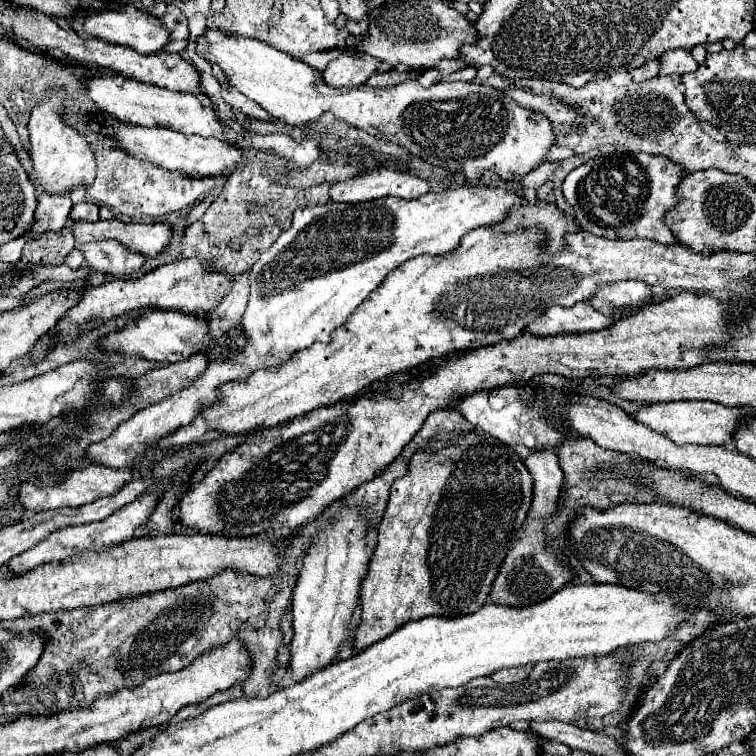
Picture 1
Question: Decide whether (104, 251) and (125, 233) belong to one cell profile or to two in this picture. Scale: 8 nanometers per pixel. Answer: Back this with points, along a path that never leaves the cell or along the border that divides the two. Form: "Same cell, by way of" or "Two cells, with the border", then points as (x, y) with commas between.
Two cells, with the border (77, 246), (111, 239), (121, 242), (129, 250), (141, 253), (146, 257)

